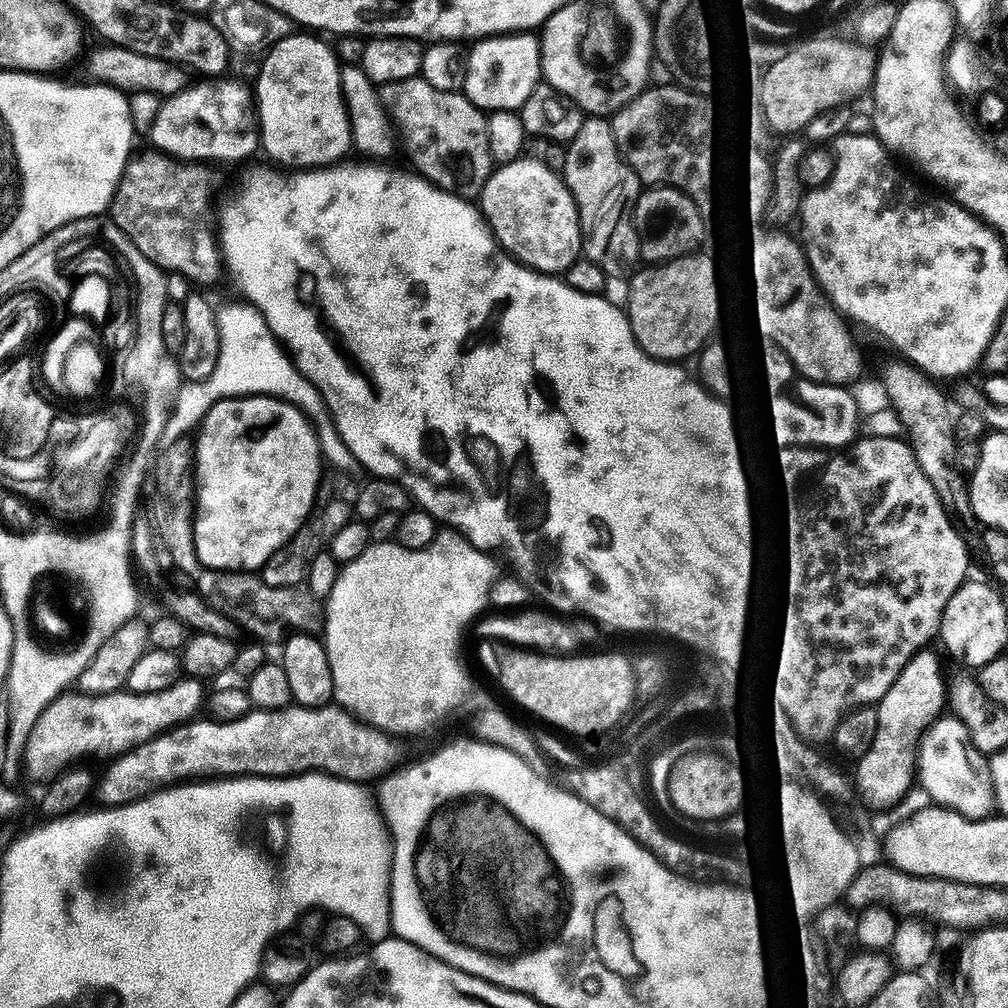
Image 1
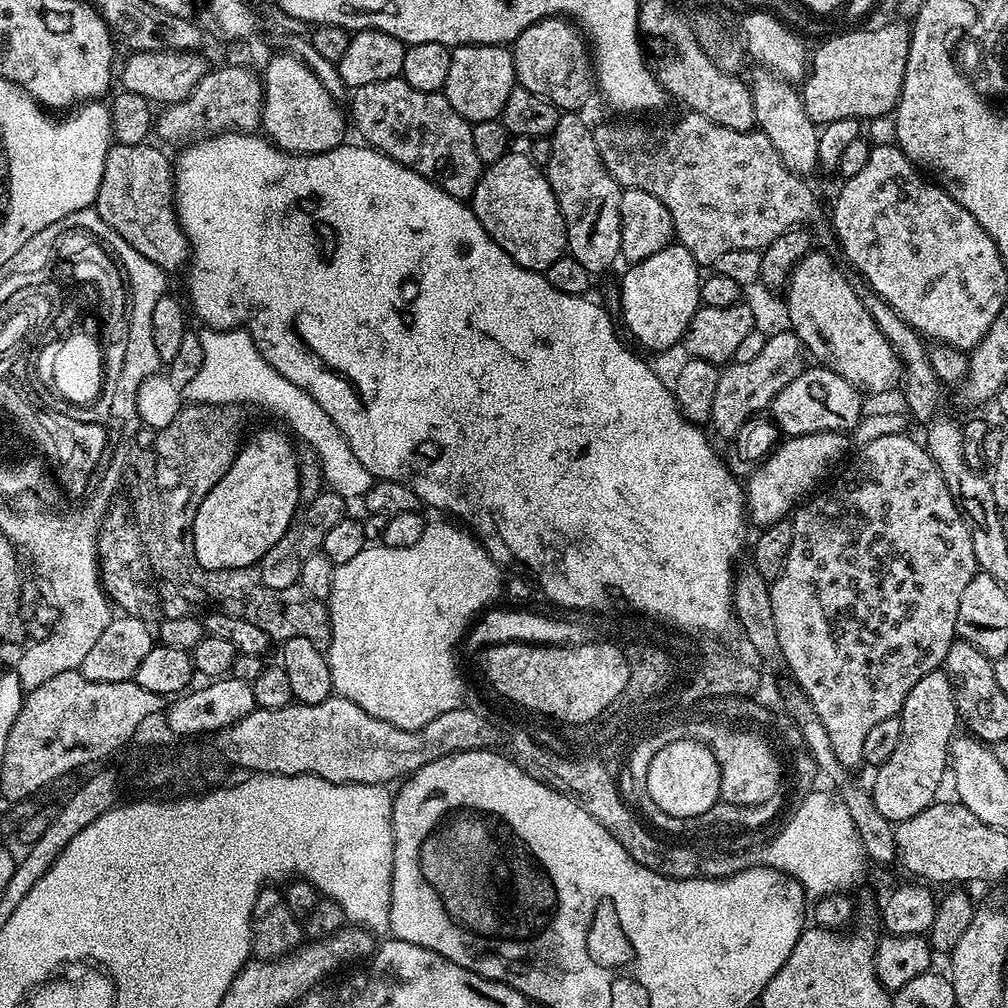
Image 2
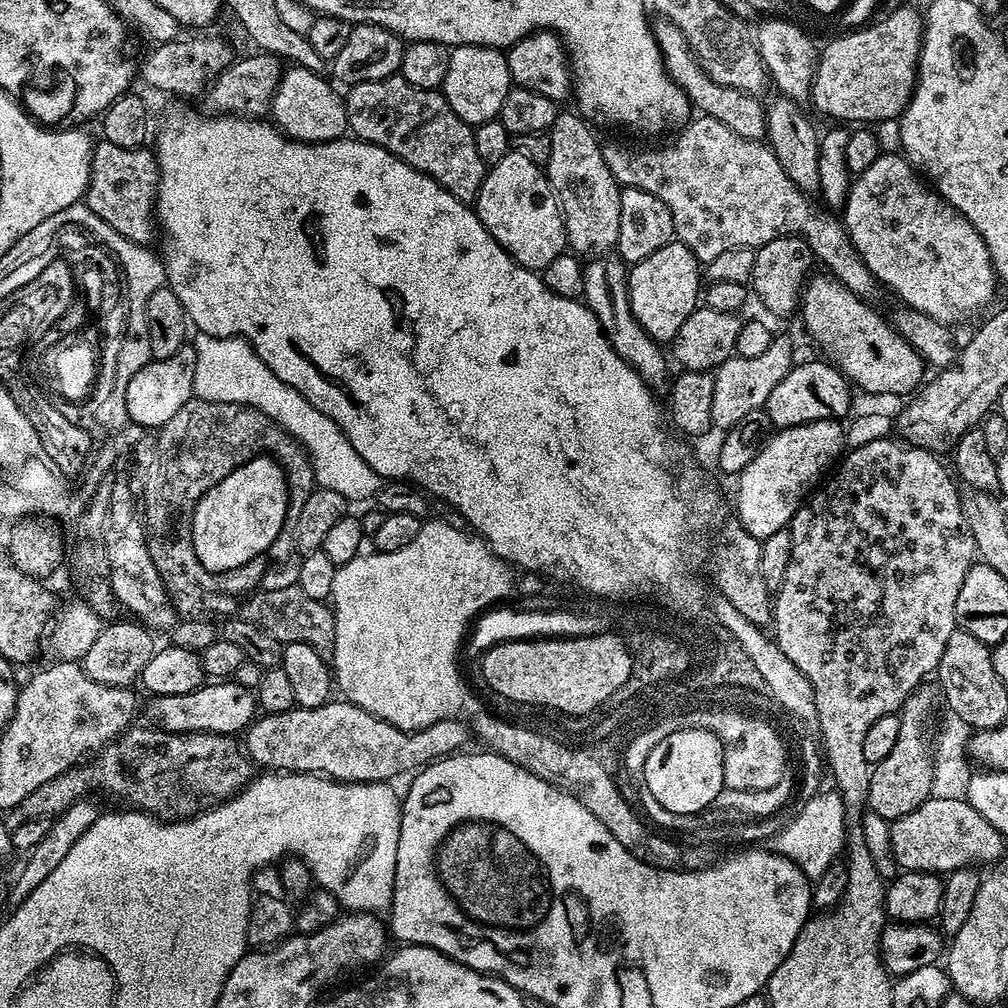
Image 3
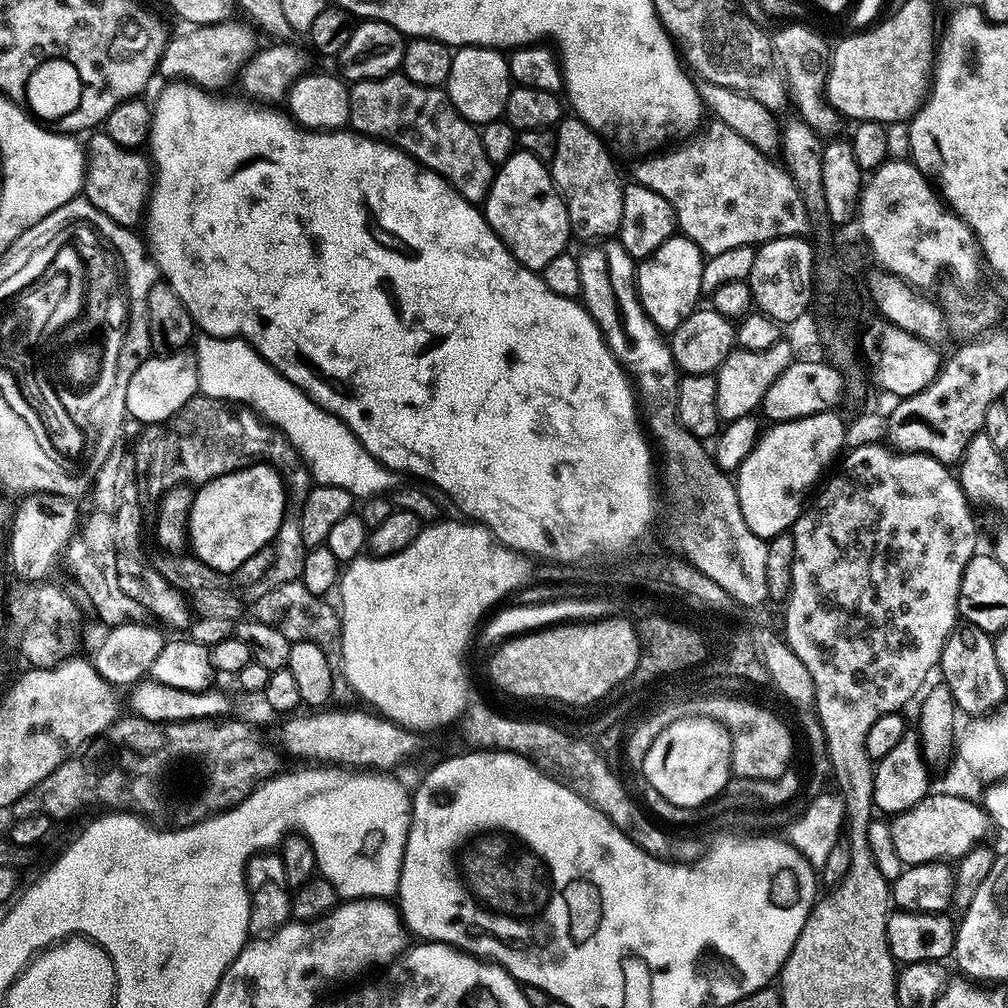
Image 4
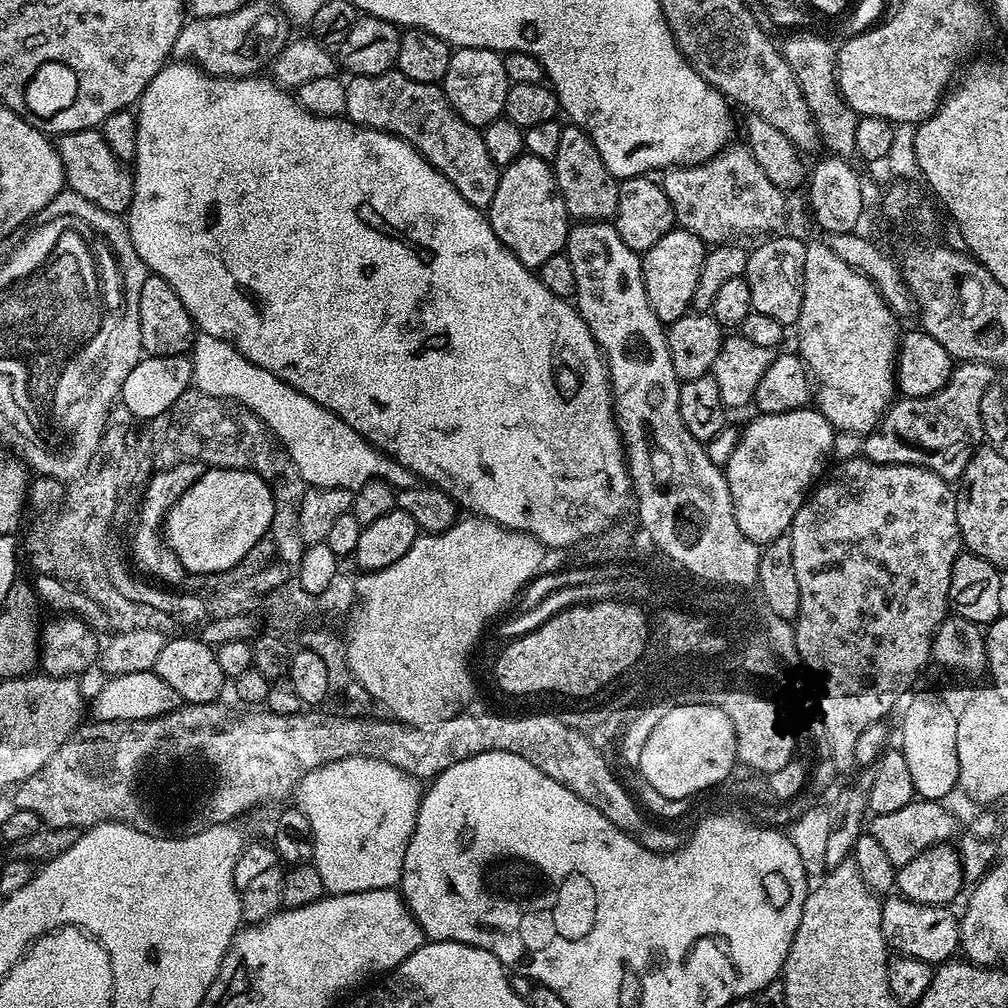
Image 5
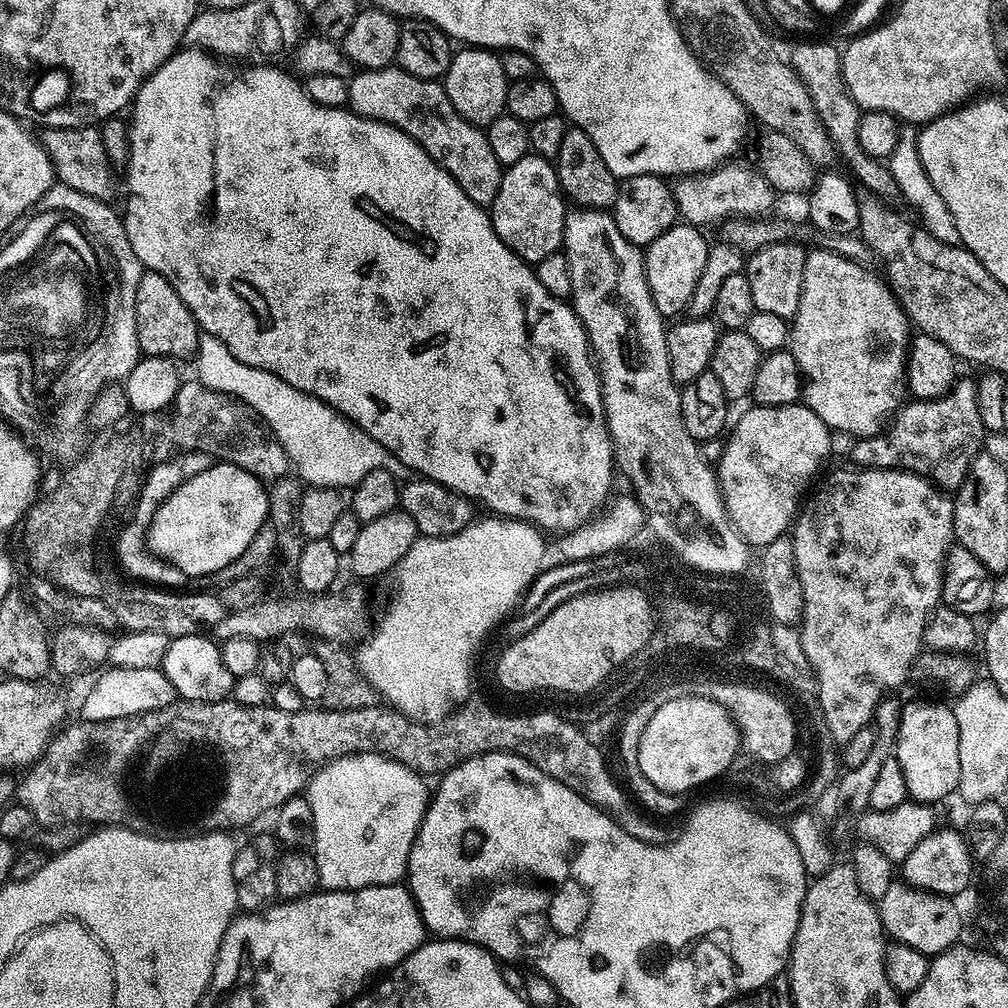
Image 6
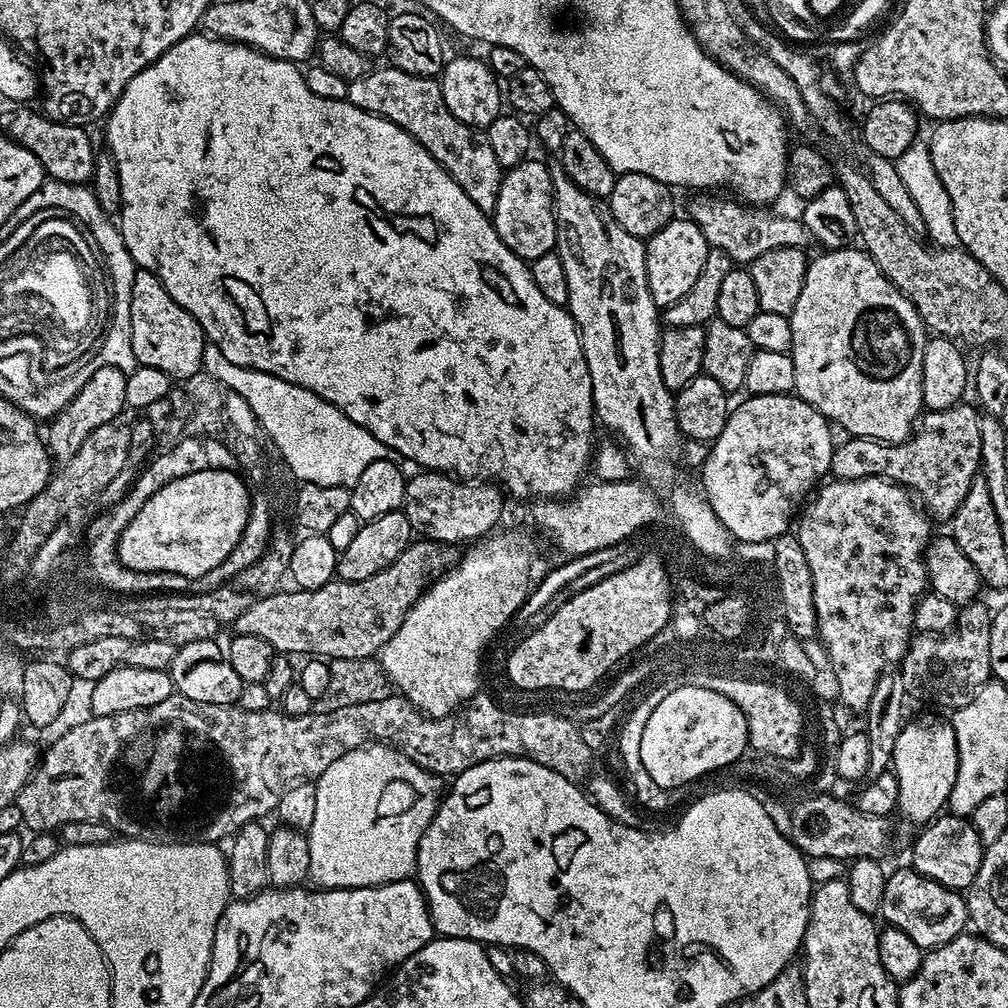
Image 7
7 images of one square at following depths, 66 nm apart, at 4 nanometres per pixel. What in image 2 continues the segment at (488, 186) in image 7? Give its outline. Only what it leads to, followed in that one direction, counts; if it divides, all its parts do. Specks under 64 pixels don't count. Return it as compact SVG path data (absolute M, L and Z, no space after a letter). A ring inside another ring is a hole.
M397 78L351 89L351 102L351 123L356 123L359 139L367 147L414 170L455 200L471 201L482 175L482 165L474 150L472 124L457 114L443 91L414 90L403 78Z

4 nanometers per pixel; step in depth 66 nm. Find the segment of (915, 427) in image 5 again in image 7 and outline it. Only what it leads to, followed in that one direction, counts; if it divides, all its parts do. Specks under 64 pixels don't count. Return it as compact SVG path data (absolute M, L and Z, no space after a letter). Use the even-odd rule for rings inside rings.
M961 402L950 410L925 411L922 423L914 434L900 444L886 444L882 440L853 436L845 445L834 449L831 475L837 480L871 476L890 480L908 489L929 517L937 521L951 521L958 506L962 506L962 498L966 498L974 478L981 471L980 416L975 410L968 402Z

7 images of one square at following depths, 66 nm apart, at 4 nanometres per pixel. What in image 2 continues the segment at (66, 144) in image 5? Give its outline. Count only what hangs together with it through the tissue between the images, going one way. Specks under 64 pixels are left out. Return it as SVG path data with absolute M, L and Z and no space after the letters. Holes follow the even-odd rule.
M145 142L143 144L117 144L113 143L109 147L108 153L106 154L106 166L102 170L102 182L98 186L98 194L96 195L96 202L94 210L102 218L102 222L106 222L109 233L115 234L119 239L125 240L130 246L134 246L134 250L138 250L138 254L142 254L142 258L150 258L150 262L154 262L159 268L163 268L165 273L172 274L175 268L183 269L185 264L190 258L190 249L188 247L188 240L184 237L184 232L180 230L180 222L176 218L173 205L164 197L164 191L169 191L170 181L174 176L174 164L171 159L167 160L162 153L156 148L151 148L151 143Z

